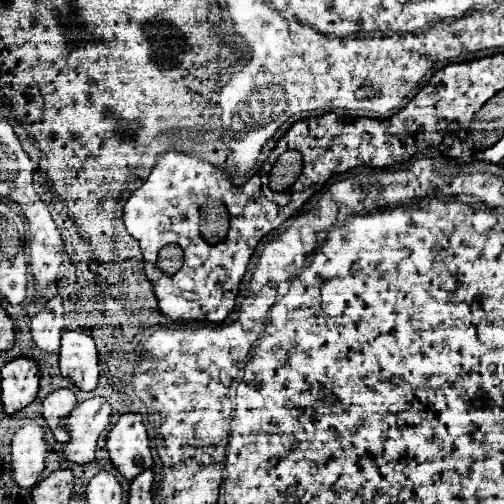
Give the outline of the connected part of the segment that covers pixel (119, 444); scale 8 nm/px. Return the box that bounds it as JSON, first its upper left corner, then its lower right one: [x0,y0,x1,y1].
[106,413,152,481]

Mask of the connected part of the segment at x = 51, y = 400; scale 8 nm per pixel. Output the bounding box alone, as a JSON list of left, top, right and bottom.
[42,389,76,443]

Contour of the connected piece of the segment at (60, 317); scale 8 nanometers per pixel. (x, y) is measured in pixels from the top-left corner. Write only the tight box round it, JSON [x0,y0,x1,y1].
[32,295,64,351]

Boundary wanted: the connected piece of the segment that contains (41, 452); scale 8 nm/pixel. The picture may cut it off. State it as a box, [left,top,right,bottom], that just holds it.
[12,419,48,487]

